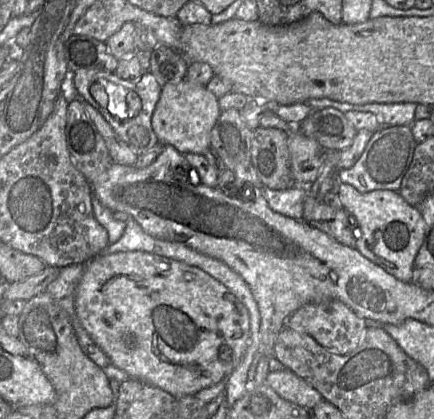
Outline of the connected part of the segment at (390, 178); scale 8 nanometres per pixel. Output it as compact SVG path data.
M410 125L381 126L373 133L356 163L350 168L337 171L337 180L352 185L361 193L373 190L398 191L412 162L416 145Z

